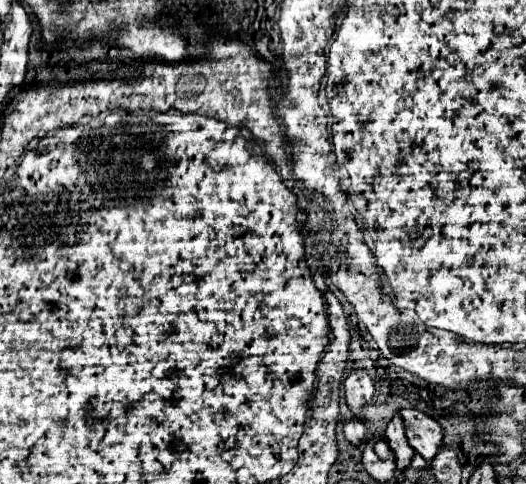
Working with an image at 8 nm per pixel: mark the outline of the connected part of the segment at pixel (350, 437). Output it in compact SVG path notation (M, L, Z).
M358 420L346 422L346 424L344 424L344 434L346 434L346 440L348 440L350 444L354 444L354 446L362 446L364 442L370 440L366 426L364 426L362 422L358 422Z

